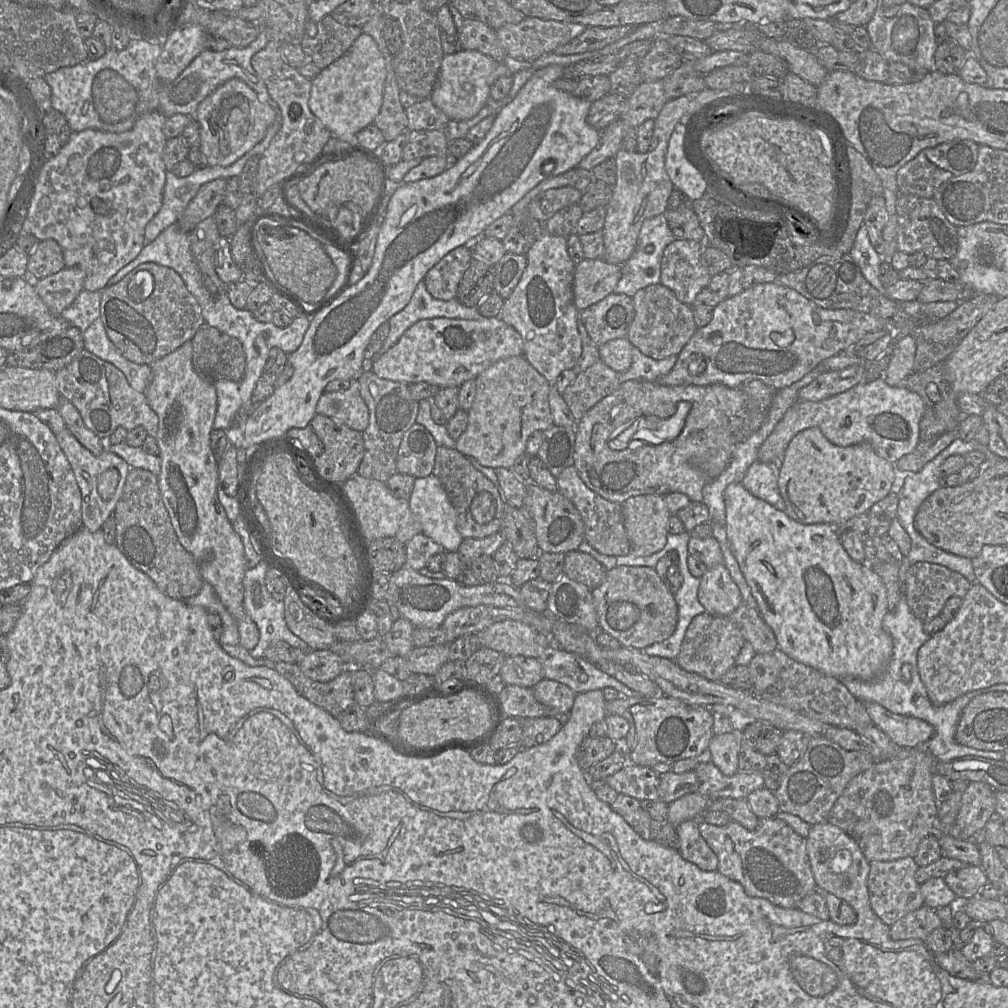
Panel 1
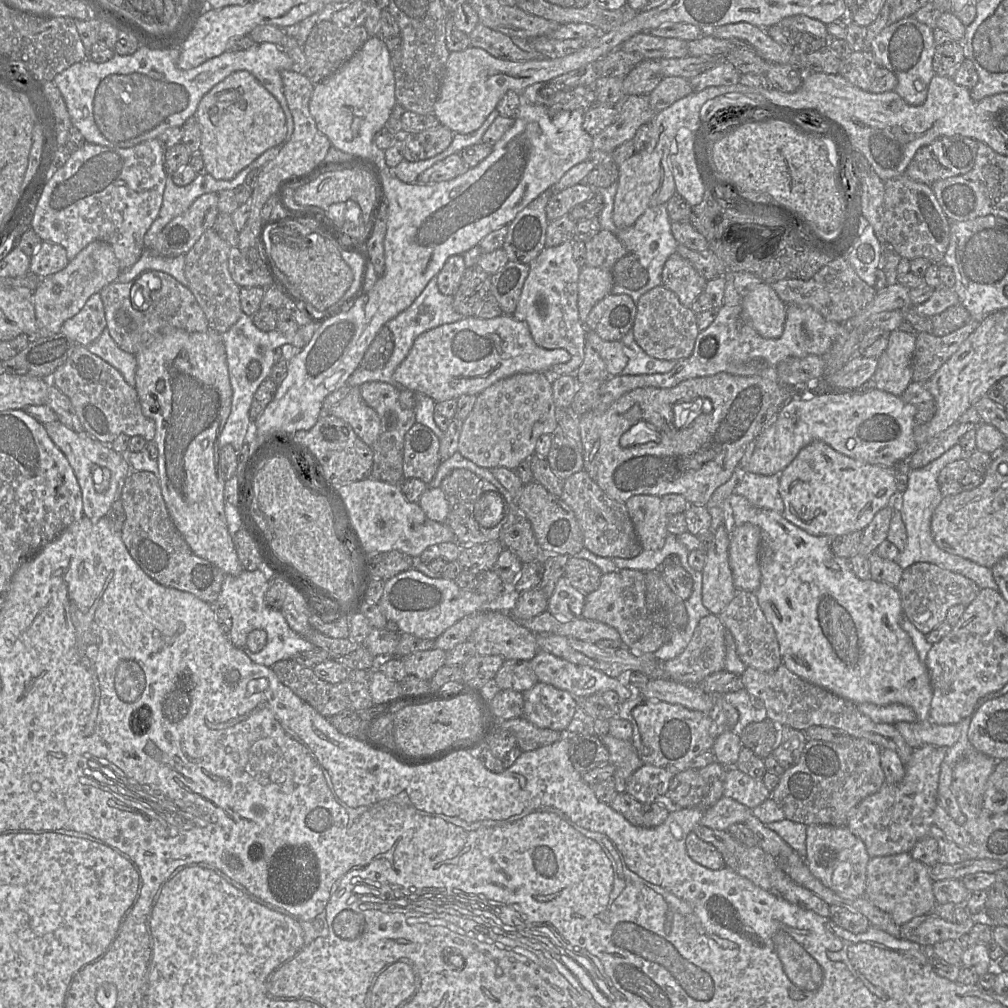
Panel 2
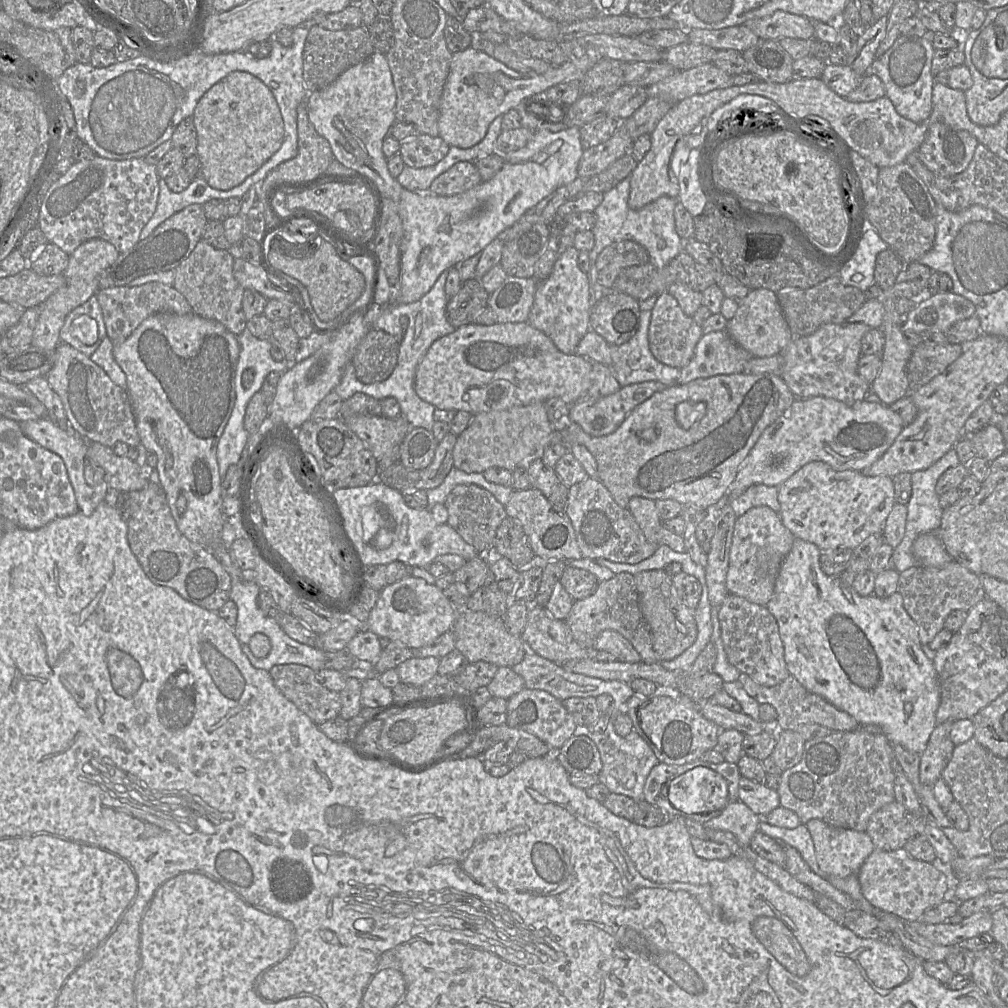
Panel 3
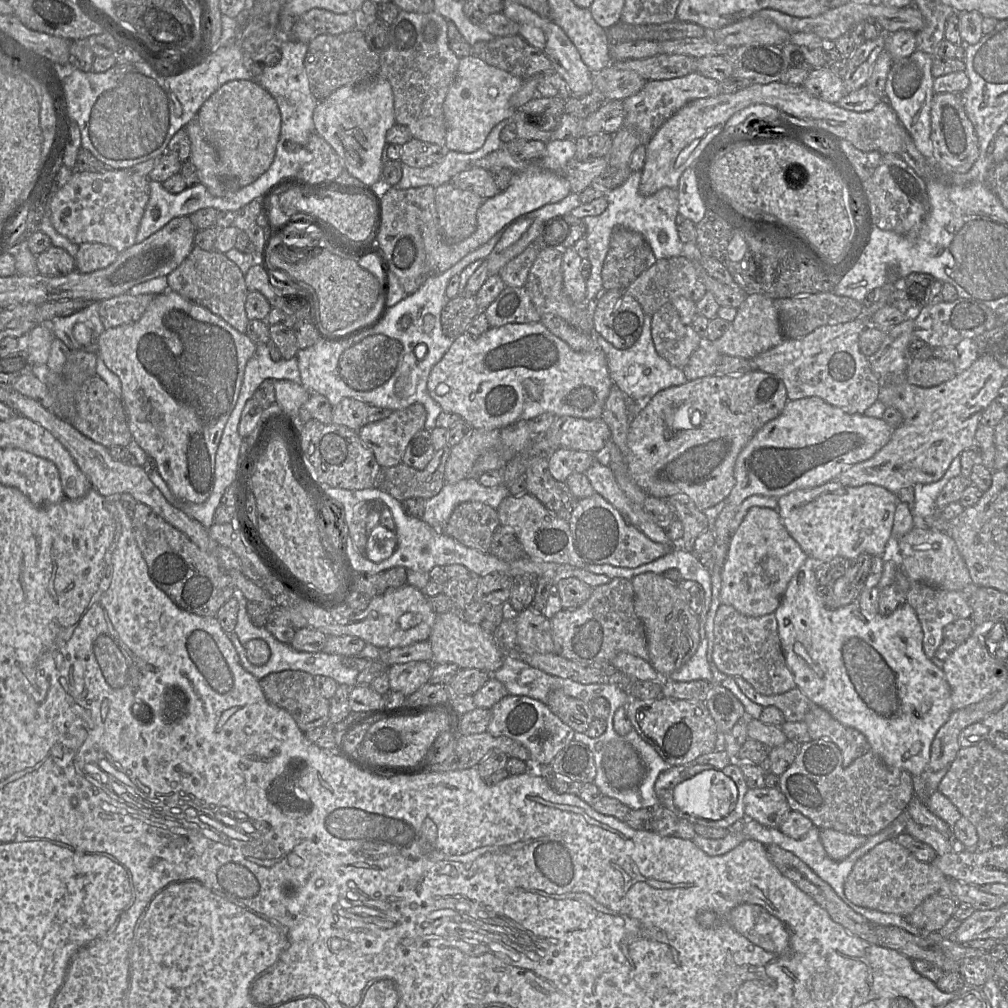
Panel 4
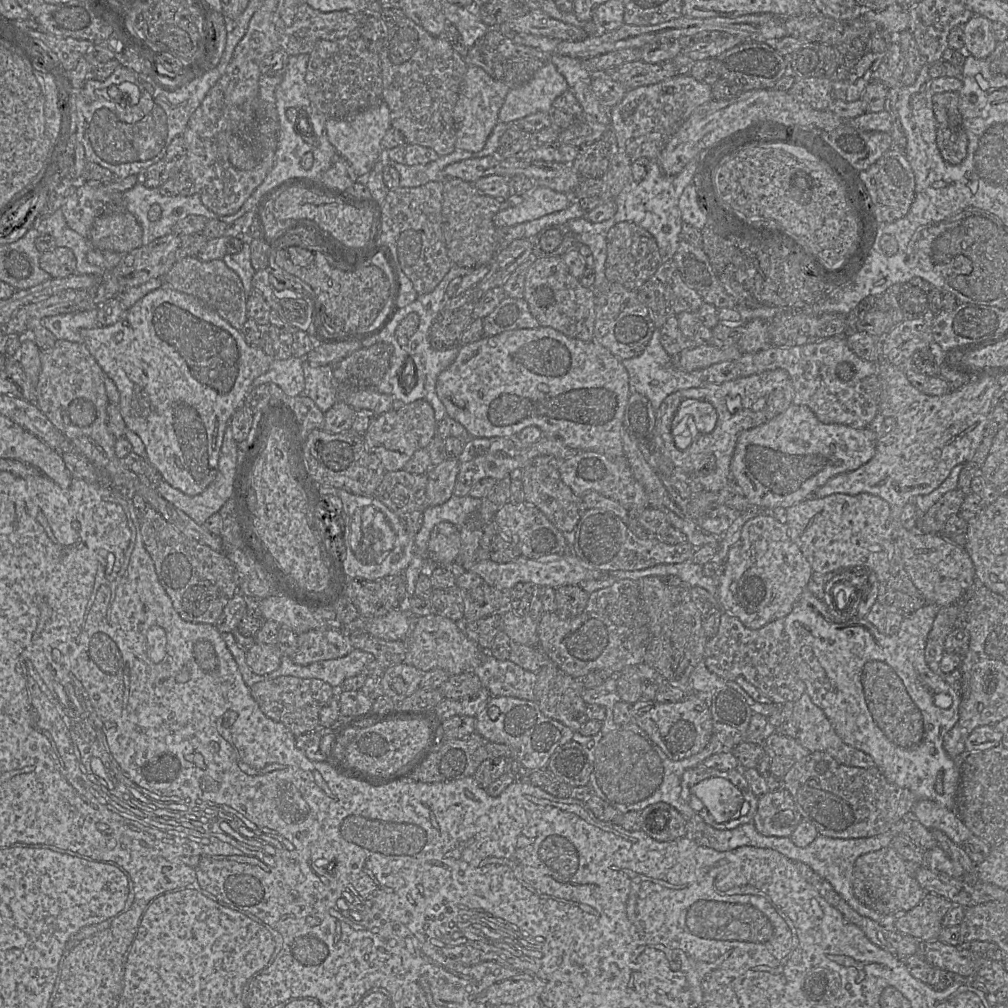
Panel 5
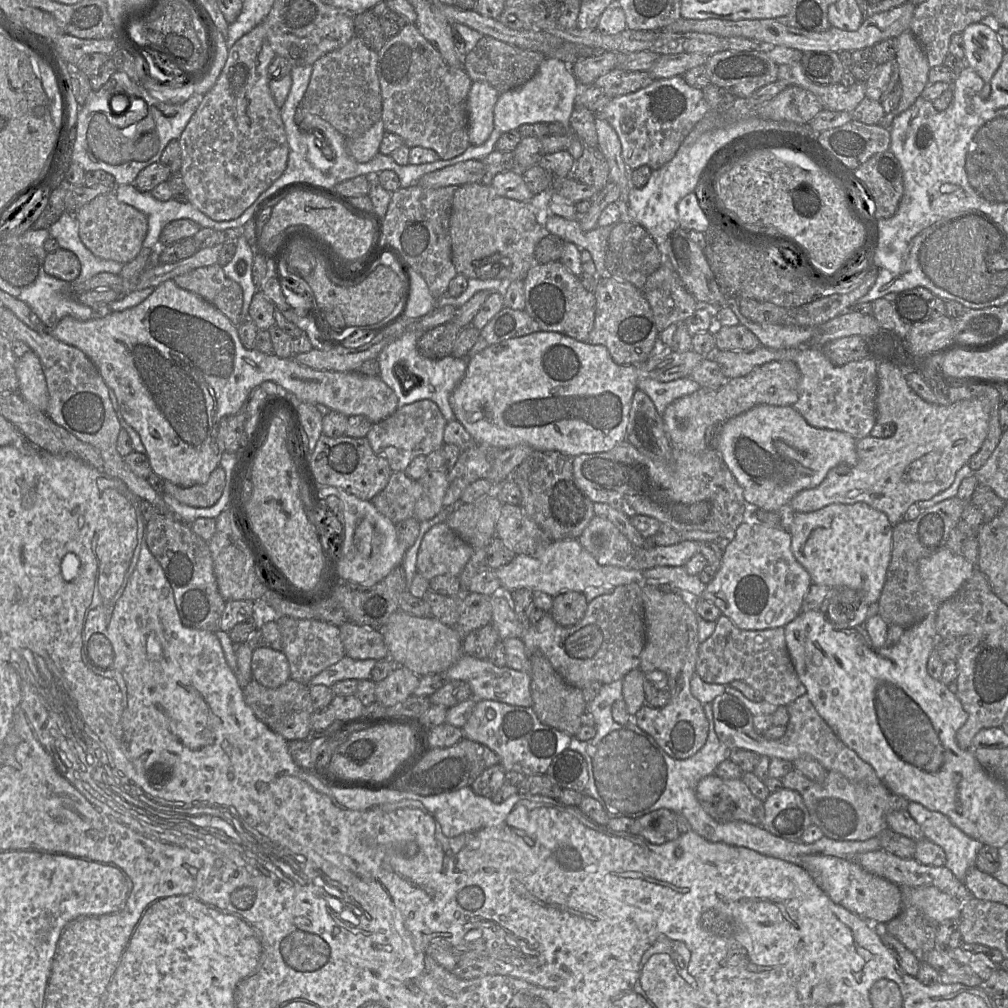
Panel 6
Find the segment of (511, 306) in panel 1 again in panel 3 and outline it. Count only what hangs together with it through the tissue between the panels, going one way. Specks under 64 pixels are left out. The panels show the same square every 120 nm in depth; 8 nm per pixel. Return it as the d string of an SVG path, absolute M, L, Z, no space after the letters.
M569 247L555 262L549 277L538 282L528 323L546 334L567 355L576 354L580 340L590 330L592 295L588 273L579 268L579 251Z

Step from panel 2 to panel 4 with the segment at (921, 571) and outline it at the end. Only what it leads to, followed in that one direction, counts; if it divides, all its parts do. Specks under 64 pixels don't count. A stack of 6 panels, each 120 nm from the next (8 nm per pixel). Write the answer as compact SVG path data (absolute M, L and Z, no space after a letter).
M910 582L910 588L905 596L905 602L916 612L923 631L923 651L929 659L935 657L935 653L944 640L944 628L958 619L970 618L972 608L969 599L979 587L974 583L959 591L948 591L930 587L921 582Z

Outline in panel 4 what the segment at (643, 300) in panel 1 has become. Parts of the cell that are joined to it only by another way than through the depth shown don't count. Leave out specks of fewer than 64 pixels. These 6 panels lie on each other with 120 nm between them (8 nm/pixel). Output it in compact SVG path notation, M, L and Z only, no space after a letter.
M672 302L652 315L651 334L657 353L677 368L683 368L704 342L692 325L683 324Z

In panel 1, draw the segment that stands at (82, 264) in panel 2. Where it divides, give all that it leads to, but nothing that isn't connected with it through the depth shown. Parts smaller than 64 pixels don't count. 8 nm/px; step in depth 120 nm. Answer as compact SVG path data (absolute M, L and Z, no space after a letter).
M64 267L40 280L33 280L37 294L53 315L61 315L84 289L86 273L78 267Z

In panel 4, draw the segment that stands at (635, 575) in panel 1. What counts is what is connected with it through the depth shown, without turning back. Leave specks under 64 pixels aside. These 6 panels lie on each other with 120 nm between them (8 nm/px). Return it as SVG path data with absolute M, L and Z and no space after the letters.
M623 577L594 587L590 598L580 607L562 609L551 619L555 653L584 666L594 662L610 662L622 651L649 661L646 634L635 612L632 581Z

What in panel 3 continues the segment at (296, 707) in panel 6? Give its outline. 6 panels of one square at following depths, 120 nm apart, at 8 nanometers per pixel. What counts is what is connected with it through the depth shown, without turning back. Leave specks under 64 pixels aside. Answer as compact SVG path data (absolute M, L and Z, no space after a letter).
M295 663L279 664L274 665L269 674L282 695L315 725L339 715L340 694L324 687L311 668Z

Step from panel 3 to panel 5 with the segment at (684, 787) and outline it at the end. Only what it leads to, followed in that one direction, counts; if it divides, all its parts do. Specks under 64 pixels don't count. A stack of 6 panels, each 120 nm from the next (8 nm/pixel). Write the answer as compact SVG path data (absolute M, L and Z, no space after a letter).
M721 777L706 778L690 789L715 822L723 823L739 815L743 797L740 790L730 781Z

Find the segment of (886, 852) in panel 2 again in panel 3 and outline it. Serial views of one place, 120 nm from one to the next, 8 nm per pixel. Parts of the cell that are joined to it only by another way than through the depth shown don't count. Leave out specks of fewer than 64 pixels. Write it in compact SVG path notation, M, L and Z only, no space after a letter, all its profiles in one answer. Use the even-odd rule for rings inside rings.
M946 721L937 724L925 750L920 754L919 779L925 785L933 786L935 784L952 757L955 748L950 739L953 722ZM893 801L870 816L865 832L874 848L893 851L903 848L909 839L921 835L927 823L922 813L914 814Z

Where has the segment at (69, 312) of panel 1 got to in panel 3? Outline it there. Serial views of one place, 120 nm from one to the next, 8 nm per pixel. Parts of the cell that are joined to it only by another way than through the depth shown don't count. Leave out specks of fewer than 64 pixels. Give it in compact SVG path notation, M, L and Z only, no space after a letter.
M96 295L71 311L60 330L60 341L90 357L107 336Z

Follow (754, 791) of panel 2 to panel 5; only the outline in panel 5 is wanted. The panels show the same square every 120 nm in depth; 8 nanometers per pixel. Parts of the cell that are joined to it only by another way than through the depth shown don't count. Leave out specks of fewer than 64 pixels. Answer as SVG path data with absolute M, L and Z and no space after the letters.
M778 789L758 797L752 823L764 836L789 837L801 819L790 793Z

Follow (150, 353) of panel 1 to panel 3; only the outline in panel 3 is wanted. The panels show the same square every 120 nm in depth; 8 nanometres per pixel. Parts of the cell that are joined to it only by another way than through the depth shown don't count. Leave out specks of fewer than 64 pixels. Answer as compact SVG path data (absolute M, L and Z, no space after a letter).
M149 282L140 286L117 286L99 290L96 294L102 309L107 336L115 344L125 341L149 316L156 313L186 315L193 313L185 297L173 286Z

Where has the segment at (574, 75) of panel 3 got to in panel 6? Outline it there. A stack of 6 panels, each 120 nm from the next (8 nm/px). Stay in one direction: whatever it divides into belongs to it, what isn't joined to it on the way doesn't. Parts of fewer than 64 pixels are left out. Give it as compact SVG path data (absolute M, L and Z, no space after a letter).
M472 82L467 98L470 145L480 146L494 130L494 107L500 93L487 82Z

